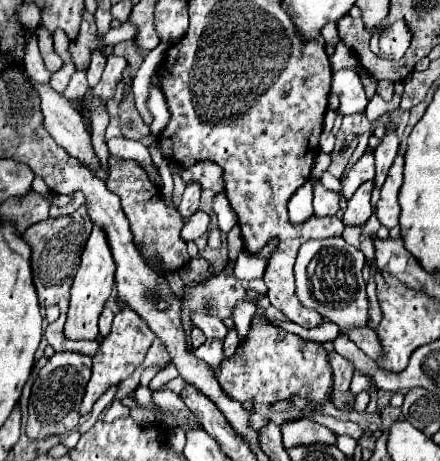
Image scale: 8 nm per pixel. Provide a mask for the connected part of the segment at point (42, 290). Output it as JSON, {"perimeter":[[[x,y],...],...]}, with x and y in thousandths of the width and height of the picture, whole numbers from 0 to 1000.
{"perimeter":[[[182,447],[164,469],[141,473],[109,473],[100,482],[86,482],[68,490],[50,516],[64,525],[73,555],[73,599],[82,638],[95,664],[132,664],[141,677],[155,672],[155,646],[159,646],[159,616],[173,599],[173,542],[191,542],[195,521],[209,503],[209,477],[200,469],[195,447]]]}

